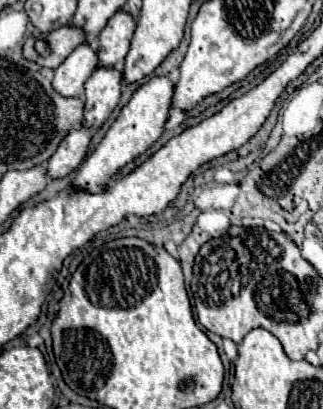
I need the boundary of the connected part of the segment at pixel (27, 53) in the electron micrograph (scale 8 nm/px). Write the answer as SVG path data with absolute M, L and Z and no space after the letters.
M69 24L49 32L47 36L41 36L47 44L49 44L49 54L41 56L39 52L35 52L35 48L23 48L23 56L31 62L37 62L39 66L47 66L47 68L57 68L61 66L61 62L85 40L85 36L81 34L79 28L71 28Z

